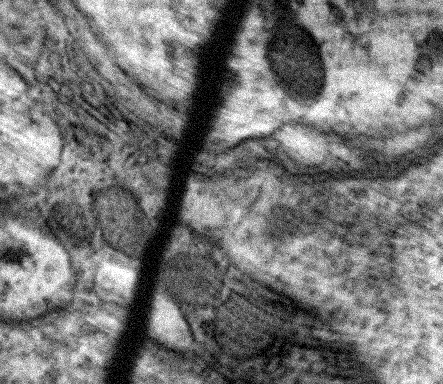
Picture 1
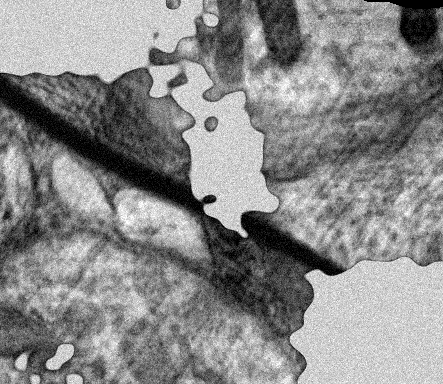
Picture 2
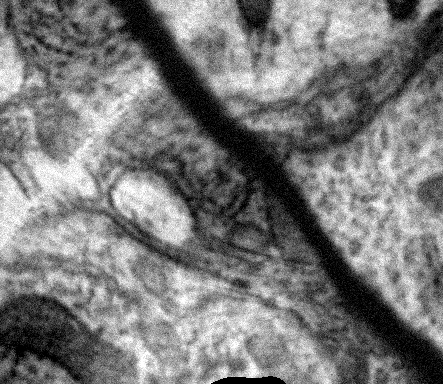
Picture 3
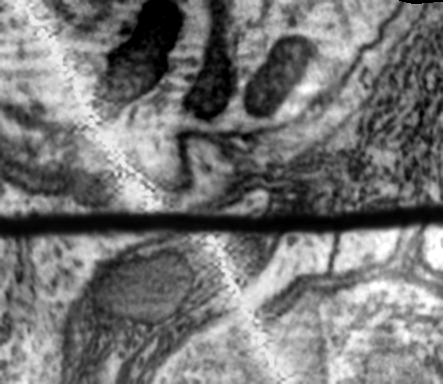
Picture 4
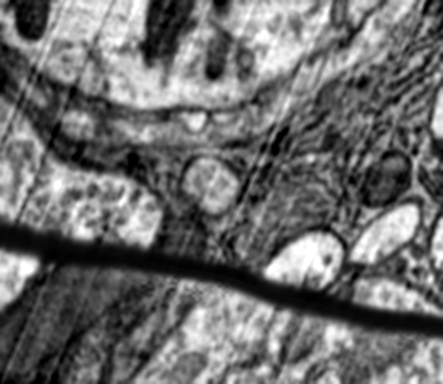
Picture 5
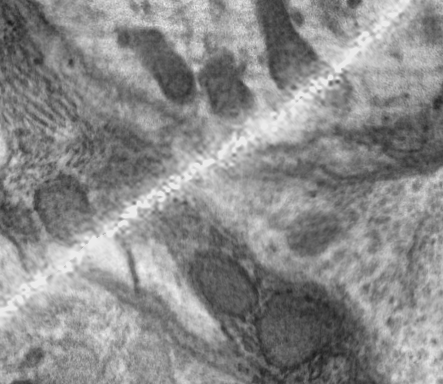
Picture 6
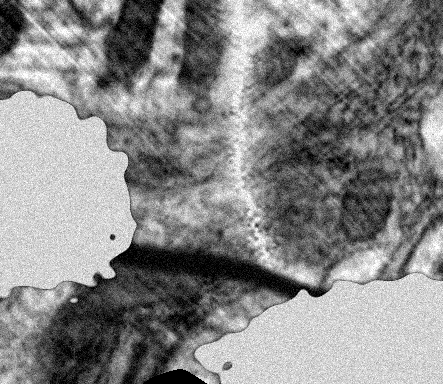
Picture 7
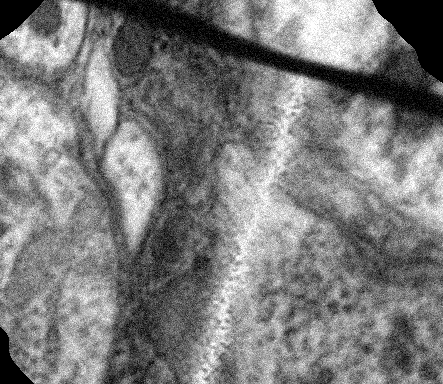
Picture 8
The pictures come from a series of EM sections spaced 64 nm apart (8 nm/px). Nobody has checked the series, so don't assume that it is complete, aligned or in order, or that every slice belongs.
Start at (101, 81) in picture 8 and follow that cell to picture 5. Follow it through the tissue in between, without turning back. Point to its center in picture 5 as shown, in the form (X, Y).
(393, 228)

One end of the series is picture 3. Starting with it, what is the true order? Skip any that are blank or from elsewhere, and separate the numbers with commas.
3, 5, 2, 8, 7, 4, 6, 1

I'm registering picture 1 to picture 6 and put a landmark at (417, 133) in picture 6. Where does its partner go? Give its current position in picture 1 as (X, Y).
(377, 131)

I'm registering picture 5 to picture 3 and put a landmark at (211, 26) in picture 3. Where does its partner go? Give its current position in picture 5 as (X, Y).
(224, 32)

